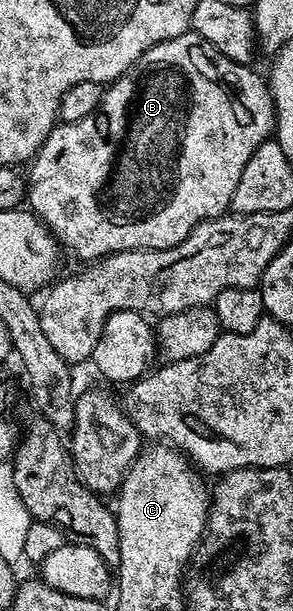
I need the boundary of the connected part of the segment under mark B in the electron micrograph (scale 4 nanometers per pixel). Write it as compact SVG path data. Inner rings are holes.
M188 32L177 36L173 40L165 40L164 42L158 42L153 48L149 48L141 55L138 62L135 63L131 69L126 70L121 77L115 79L110 83L103 91L103 99L99 105L98 110L95 111L92 117L85 120L77 120L76 122L59 122L49 132L49 136L45 140L45 144L35 153L35 157L31 159L29 163L29 203L30 209L43 221L47 229L55 235L56 239L64 247L67 246L76 254L79 258L91 258L87 260L98 260L109 254L120 254L123 250L164 250L165 248L173 248L177 244L181 244L181 240L185 240L191 234L191 229L194 226L199 225L200 222L207 222L210 218L221 218L224 214L231 210L231 201L233 200L233 192L237 192L237 180L241 180L241 172L245 172L245 164L249 164L249 156L253 156L253 152L257 152L257 148L261 148L261 144L268 141L274 135L275 132L275 101L271 95L271 87L268 79L263 78L257 71L251 70L250 65L234 62L229 60L229 56L225 56L221 52L217 52L217 48L213 48L213 44L209 44L209 40L205 40L201 35Z

